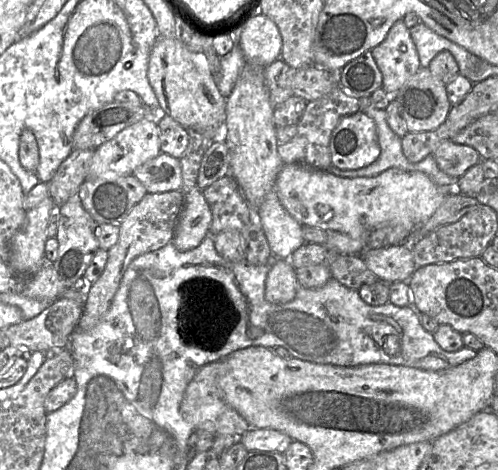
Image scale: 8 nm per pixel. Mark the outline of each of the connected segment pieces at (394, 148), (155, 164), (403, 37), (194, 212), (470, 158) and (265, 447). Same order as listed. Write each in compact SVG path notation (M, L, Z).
M369 107L362 112L372 118L377 126L379 157L372 164L360 169L340 170L332 165L328 171L338 177L360 178L377 176L390 168L404 171L413 170L413 164L402 152L401 138L391 130L386 121L386 111Z
M162 152L136 168L132 175L144 185L148 194L181 190L183 185L180 160Z
M403 19L389 30L384 41L371 49L382 73L382 88L393 96L420 69L419 55Z
M194 188L188 191L172 243L179 251L198 247L209 233L211 221L211 210L203 190Z
M451 139L443 141L433 152L433 157L441 171L455 178L482 161L474 148L457 144Z
M250 428L237 437L247 451L259 450L284 454L293 441L288 435L274 429Z

